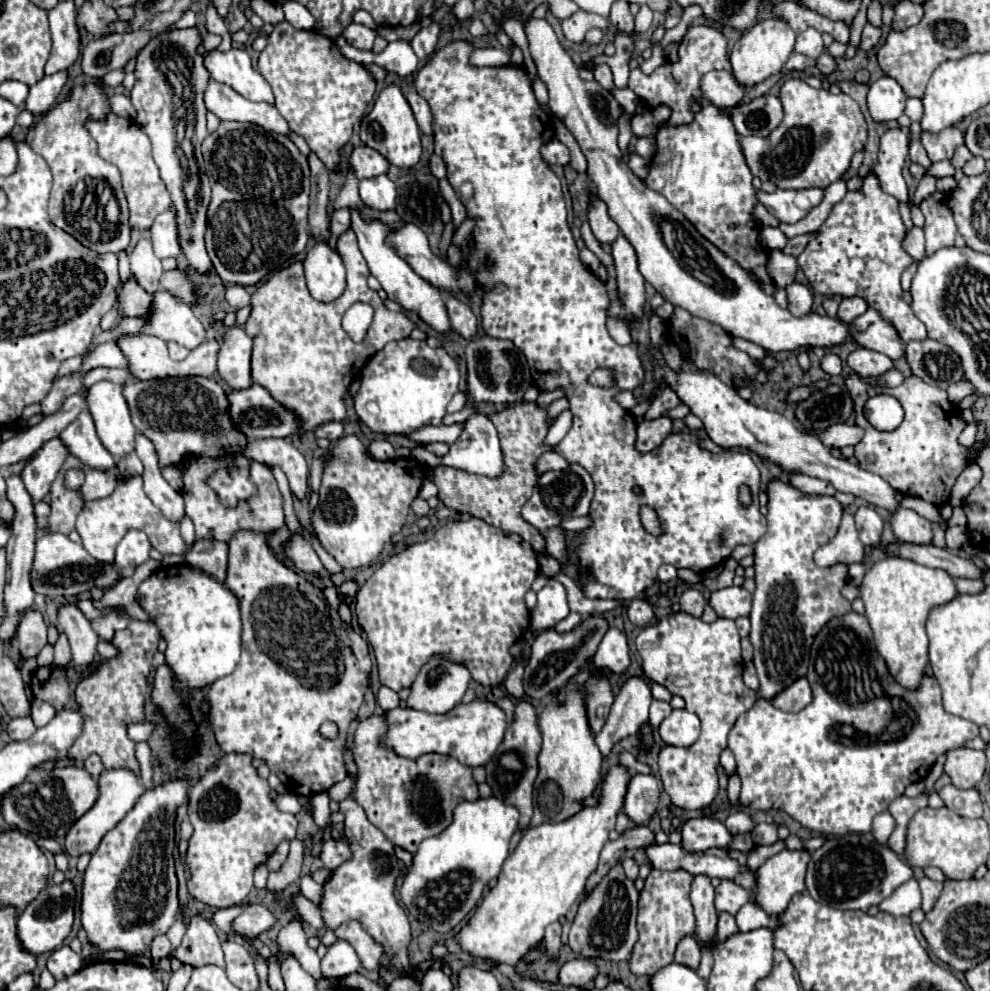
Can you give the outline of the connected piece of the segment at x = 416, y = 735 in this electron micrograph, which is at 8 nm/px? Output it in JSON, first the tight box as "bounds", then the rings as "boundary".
{"bounds":[386,699,506,767],"boundary":[[[472,699],[470,703],[460,703],[456,709],[446,715],[424,713],[410,707],[396,707],[386,713],[388,717],[388,733],[386,743],[402,757],[420,757],[424,753],[444,753],[458,759],[462,765],[478,767],[486,765],[498,745],[502,743],[506,731],[506,715],[504,711],[488,701],[488,699]]]}

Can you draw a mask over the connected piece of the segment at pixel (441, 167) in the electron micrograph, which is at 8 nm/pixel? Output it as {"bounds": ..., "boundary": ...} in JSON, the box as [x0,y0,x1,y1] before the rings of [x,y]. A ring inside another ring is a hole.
{"bounds":[430,155,448,179],"boundary":[[[432,155],[432,157],[430,157],[430,171],[432,171],[432,175],[434,175],[434,177],[444,179],[444,177],[446,177],[446,173],[448,173],[444,159],[442,159],[442,157],[438,157],[438,155]]]}

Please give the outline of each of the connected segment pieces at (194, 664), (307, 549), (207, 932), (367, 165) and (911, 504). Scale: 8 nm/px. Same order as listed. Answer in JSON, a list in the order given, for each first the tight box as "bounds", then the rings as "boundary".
[{"bounds":[138,565,240,689],"boundary":[[[162,565],[138,587],[142,609],[152,615],[168,643],[166,663],[176,675],[176,685],[200,689],[234,671],[240,659],[240,603],[238,597],[202,569],[190,565]]]},{"bounds":[286,535,324,573],"boundary":[[[292,535],[286,551],[288,551],[288,557],[294,561],[294,565],[300,571],[320,573],[324,569],[320,557],[314,553],[314,549],[310,547],[310,543],[306,543],[304,537],[300,537],[300,535]]]},{"bounds":[170,913,224,967],"boundary":[[[194,913],[190,917],[182,943],[174,951],[170,951],[170,959],[178,959],[180,963],[192,967],[224,967],[224,953],[220,949],[220,939],[212,921],[206,919],[202,913]]]},{"bounds":[348,145,388,181],"boundary":[[[358,145],[352,149],[352,153],[348,157],[348,165],[354,171],[354,175],[358,177],[358,181],[382,175],[388,169],[388,161],[378,151],[374,151],[366,145]]]},{"bounds":[901,495,948,531],"boundary":[[[906,495],[901,501],[901,506],[916,511],[919,515],[928,519],[930,522],[937,522],[944,531],[948,529],[946,521],[942,519],[937,507],[919,497]]]}]

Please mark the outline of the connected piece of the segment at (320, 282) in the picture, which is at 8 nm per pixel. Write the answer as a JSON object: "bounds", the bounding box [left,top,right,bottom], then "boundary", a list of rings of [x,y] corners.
{"bounds":[304,241,346,303],"boundary":[[[316,241],[306,253],[304,273],[314,299],[328,303],[344,293],[346,271],[342,259],[326,241]]]}

